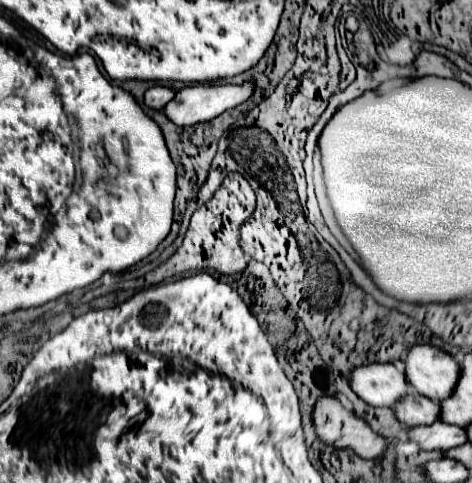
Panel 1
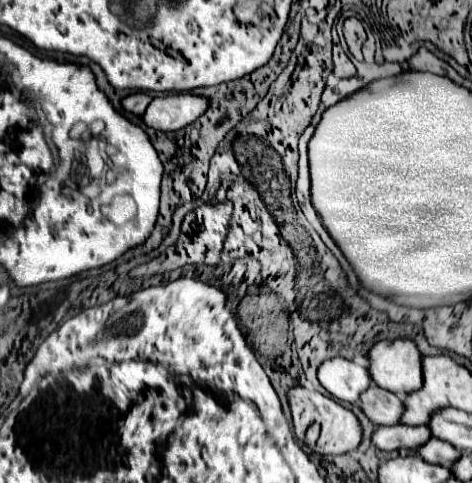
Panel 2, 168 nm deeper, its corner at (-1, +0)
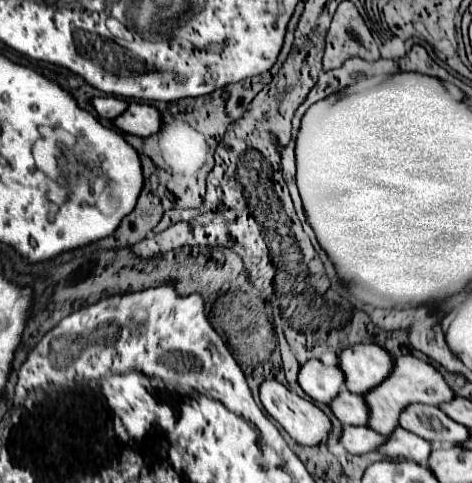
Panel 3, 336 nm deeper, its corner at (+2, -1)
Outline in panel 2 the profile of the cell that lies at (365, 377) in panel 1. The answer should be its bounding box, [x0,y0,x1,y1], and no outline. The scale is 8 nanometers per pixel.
[317,358,371,404]

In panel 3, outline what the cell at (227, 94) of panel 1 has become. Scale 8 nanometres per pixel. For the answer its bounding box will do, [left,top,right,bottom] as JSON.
[114,103,162,137]

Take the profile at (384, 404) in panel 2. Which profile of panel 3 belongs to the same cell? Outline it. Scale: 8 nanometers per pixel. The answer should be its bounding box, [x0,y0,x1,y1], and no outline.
[330,387,370,425]

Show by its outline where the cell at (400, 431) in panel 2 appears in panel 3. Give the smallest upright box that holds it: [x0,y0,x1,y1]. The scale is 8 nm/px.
[342,427,386,453]

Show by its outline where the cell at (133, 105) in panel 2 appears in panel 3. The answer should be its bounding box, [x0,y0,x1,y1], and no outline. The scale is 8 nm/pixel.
[92,97,128,121]

